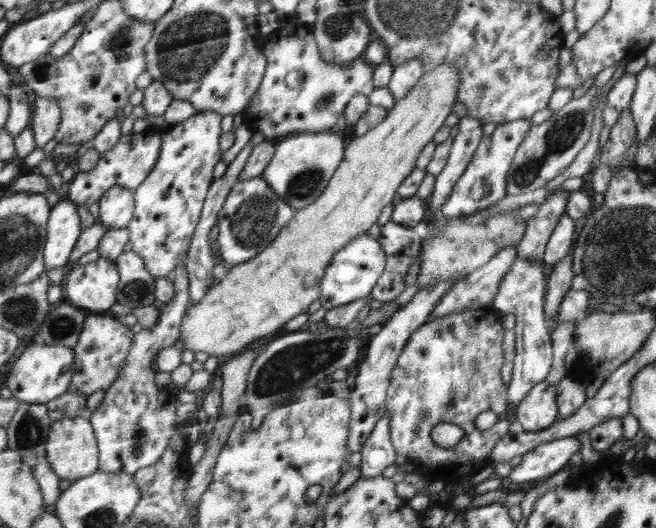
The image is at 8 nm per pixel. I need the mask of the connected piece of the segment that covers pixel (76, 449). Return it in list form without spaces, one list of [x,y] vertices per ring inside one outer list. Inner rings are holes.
[[[84,415],[76,418],[63,416],[63,420],[53,423],[45,444],[47,462],[62,480],[75,481],[96,473],[98,468],[96,438],[94,438],[92,426],[88,426],[88,420],[84,420]]]

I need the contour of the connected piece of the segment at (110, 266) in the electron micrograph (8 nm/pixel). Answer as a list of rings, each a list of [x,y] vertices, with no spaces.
[[[99,257],[95,262],[76,265],[66,278],[66,301],[90,313],[108,310],[117,299],[120,271],[117,263]]]

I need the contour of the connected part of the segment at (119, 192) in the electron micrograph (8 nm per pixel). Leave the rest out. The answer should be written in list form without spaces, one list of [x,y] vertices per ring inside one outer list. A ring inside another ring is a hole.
[[[114,186],[98,200],[98,222],[110,229],[125,227],[132,220],[134,203],[135,198],[132,190]]]

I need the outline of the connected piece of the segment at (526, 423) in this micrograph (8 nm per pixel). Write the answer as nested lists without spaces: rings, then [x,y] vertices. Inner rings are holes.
[[[545,380],[534,386],[518,406],[518,422],[524,431],[540,431],[558,420],[556,385]]]

